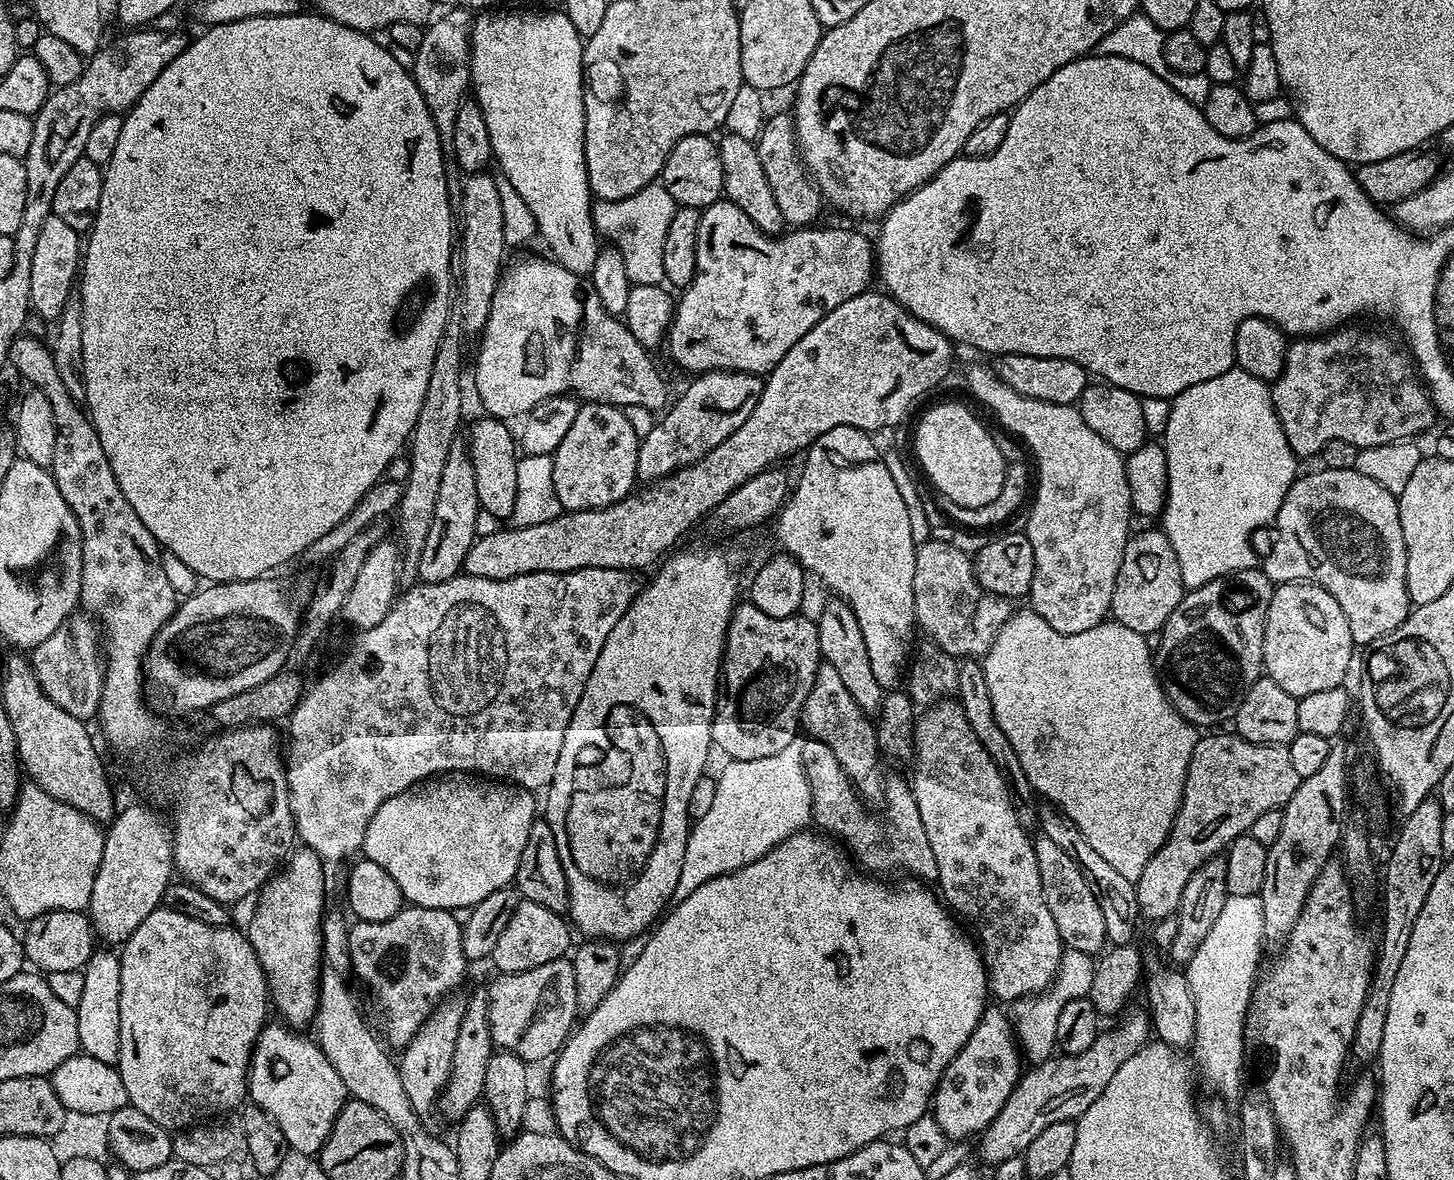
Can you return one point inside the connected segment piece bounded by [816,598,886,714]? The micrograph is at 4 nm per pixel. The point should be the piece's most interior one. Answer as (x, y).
(840, 640)

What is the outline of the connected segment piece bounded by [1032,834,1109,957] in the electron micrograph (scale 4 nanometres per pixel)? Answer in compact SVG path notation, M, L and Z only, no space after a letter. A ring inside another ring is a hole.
M1043 834L1033 839L1032 849L1034 858L1038 858L1038 874L1042 877L1042 898L1046 898L1046 906L1054 917L1054 926L1058 926L1065 949L1090 957L1103 953L1109 943L1106 918L1102 918L1102 906L1098 906L1098 898L1094 898L1094 890L1090 890L1090 882L1086 882L1082 870L1078 870L1078 862Z

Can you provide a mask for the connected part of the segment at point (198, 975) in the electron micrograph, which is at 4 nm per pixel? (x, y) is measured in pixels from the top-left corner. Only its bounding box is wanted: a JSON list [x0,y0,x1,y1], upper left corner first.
[118,906,270,1130]

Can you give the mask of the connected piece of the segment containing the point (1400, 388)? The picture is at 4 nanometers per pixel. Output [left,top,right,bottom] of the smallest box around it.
[1271,326,1438,458]

